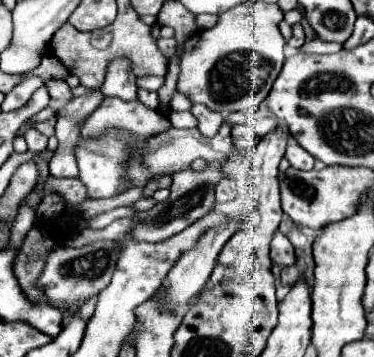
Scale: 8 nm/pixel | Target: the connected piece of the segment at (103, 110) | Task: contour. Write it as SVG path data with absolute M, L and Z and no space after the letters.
M105 98L101 106L83 122L81 138L101 136L105 128L125 128L133 132L139 142L151 134L171 128L169 118L157 110L145 108L139 100L123 102L119 98Z

